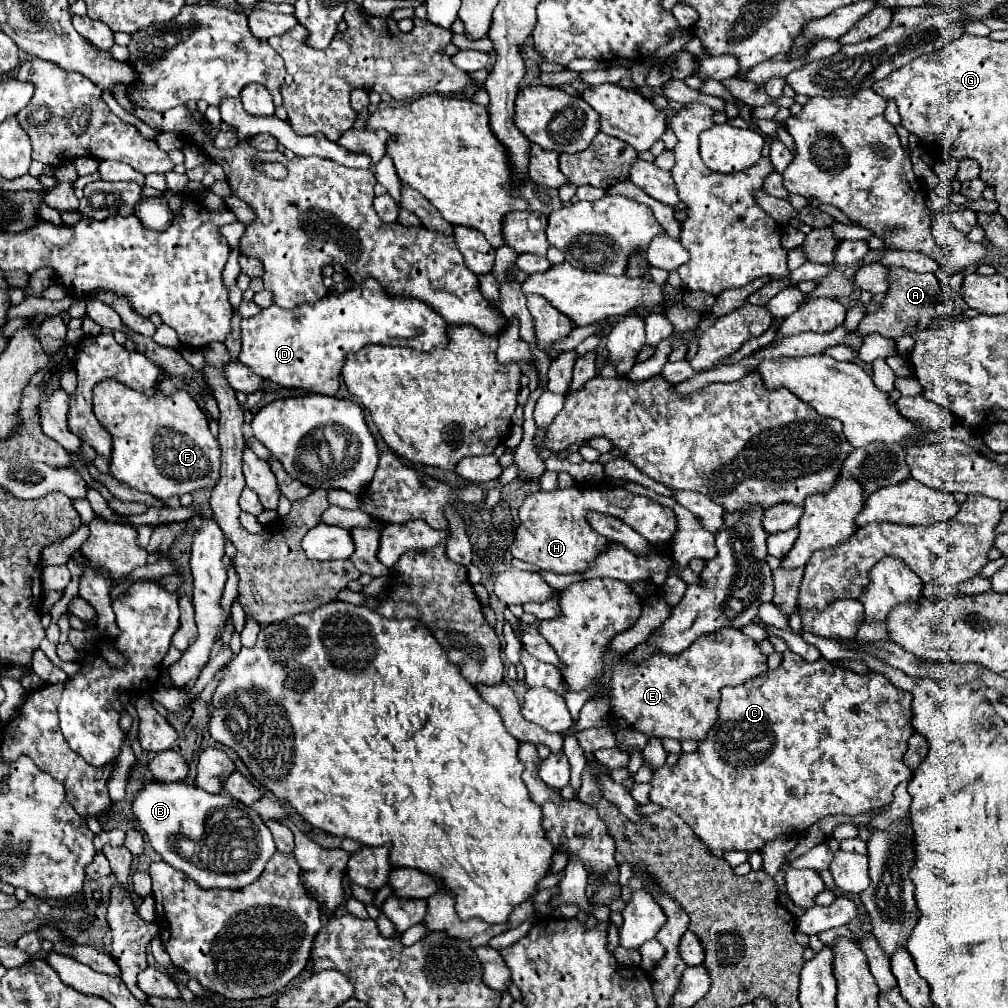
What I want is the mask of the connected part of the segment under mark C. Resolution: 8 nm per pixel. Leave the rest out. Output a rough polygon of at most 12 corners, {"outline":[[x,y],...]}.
{"outline":[[787,651],[653,775],[713,855],[911,779],[911,695]]}

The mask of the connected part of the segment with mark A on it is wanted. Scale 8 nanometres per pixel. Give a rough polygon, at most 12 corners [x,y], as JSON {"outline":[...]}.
{"outline":[[887,267],[883,309],[857,335],[897,339],[953,311],[935,273]]}

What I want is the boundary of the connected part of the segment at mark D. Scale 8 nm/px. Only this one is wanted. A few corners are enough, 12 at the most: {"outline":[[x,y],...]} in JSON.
{"outline":[[377,281],[241,321],[239,361],[335,395],[369,343],[445,349],[445,321]]}

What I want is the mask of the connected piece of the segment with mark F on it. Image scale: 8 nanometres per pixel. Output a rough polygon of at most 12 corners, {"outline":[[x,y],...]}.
{"outline":[[93,389],[109,473],[155,499],[213,489],[221,449],[187,391]]}

